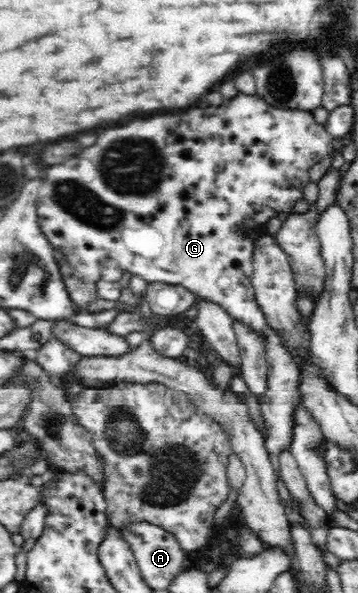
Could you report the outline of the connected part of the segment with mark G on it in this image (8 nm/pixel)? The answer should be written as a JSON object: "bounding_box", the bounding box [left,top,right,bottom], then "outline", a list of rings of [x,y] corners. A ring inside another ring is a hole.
{"bounding_box":[36,92,334,342],"outline":[[[257,92],[255,94],[237,94],[234,98],[225,99],[221,106],[207,108],[189,108],[177,114],[161,114],[161,116],[149,116],[131,120],[117,128],[107,128],[97,136],[95,146],[85,148],[79,156],[73,156],[73,160],[65,160],[65,164],[57,164],[43,170],[43,186],[41,196],[36,202],[37,218],[41,224],[41,230],[50,244],[61,249],[69,261],[69,265],[75,269],[75,275],[85,279],[90,285],[96,285],[100,281],[125,282],[126,277],[137,275],[148,284],[163,282],[164,284],[181,285],[191,291],[199,299],[215,302],[221,305],[231,316],[231,319],[245,328],[251,330],[261,341],[265,342],[268,325],[265,316],[256,302],[252,284],[253,252],[256,240],[265,233],[266,223],[279,213],[291,213],[294,203],[310,195],[309,168],[331,154],[334,146],[334,138],[327,132],[325,125],[319,124],[311,110],[299,108],[279,108],[271,106]],[[215,190],[217,200],[221,196],[229,198],[229,204],[215,204]]]}

